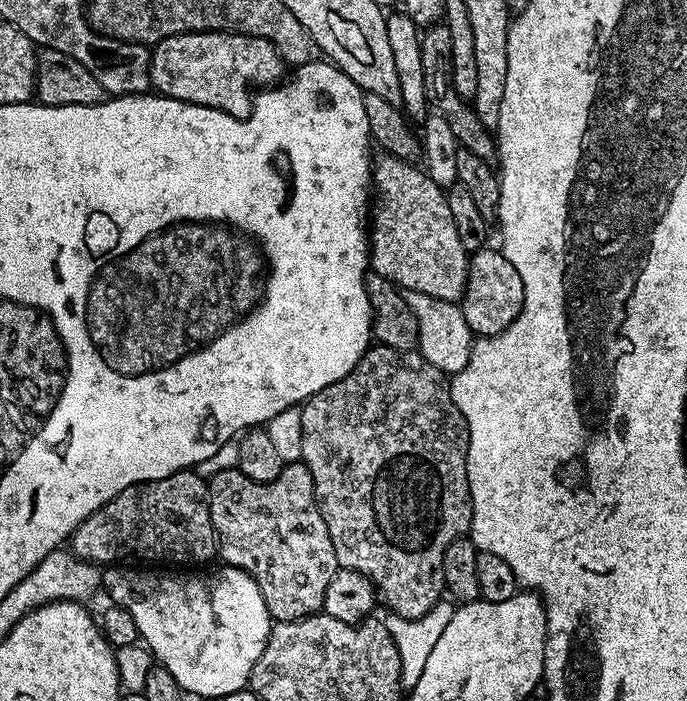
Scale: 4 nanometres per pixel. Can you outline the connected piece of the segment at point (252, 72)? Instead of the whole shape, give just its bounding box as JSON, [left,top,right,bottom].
[148,32,285,120]

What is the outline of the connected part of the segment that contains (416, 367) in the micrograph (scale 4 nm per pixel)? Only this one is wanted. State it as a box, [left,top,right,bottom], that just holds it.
[300,346,472,620]

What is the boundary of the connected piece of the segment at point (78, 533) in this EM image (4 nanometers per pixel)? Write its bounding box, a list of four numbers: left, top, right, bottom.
[70,470,218,566]

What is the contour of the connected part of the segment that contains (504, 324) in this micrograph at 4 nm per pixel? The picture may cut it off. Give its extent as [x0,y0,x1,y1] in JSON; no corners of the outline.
[458,246,523,337]

